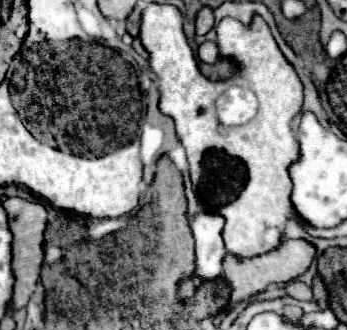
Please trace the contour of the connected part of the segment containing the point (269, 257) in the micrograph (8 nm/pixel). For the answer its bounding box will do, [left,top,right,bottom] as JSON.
[224,239,316,305]

